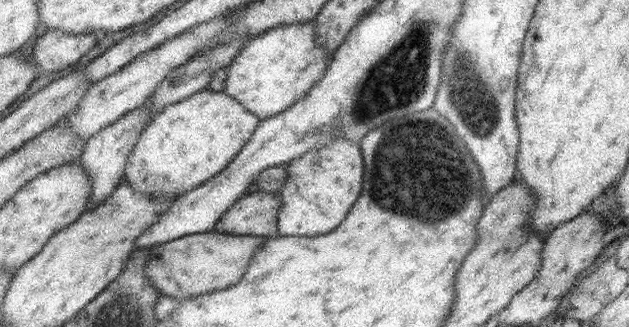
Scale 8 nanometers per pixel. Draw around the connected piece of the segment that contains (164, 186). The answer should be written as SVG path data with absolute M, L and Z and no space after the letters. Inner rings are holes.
M203 89L155 113L129 157L124 181L140 193L181 196L222 173L251 140L261 119L224 91Z

